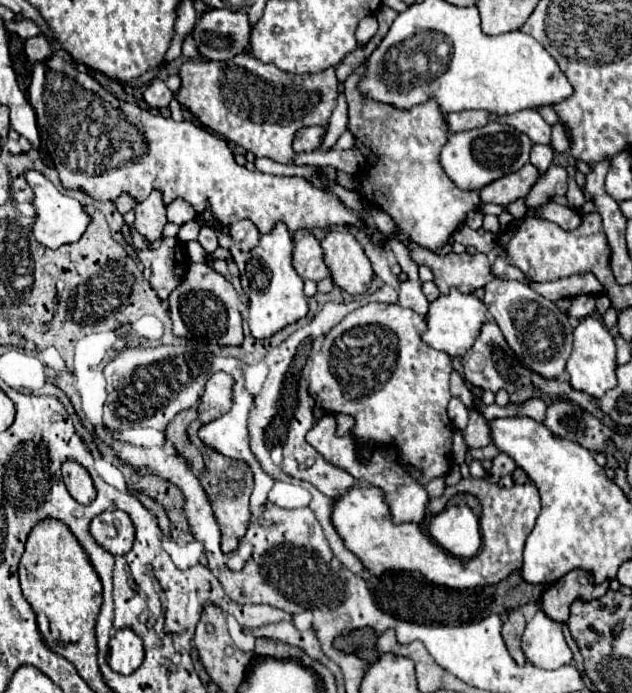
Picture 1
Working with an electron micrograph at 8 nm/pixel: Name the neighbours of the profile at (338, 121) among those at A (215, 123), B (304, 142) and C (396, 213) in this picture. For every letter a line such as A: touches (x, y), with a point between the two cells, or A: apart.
A: touches (332, 110)
B: touches (321, 137)
C: touches (347, 109)

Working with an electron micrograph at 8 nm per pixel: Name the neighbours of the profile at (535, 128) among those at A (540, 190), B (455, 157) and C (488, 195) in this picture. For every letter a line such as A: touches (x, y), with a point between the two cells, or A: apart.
A: apart
B: touches (513, 127)
C: apart

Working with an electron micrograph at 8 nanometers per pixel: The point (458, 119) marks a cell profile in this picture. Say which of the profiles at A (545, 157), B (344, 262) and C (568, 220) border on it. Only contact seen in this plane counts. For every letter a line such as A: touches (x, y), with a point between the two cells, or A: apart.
A: apart
B: apart
C: apart

